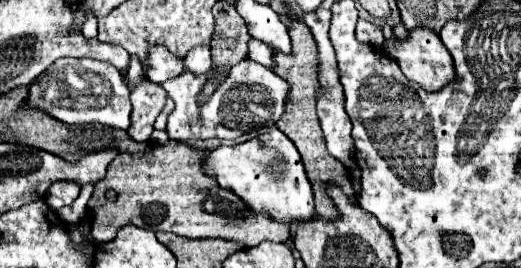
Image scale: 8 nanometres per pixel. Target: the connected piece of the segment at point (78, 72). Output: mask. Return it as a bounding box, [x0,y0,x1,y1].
[24,58,130,128]

